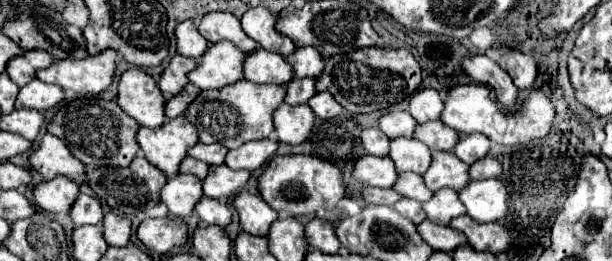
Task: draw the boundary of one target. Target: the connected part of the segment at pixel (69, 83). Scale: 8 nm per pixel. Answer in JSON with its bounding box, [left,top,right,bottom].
[38,50,118,94]

